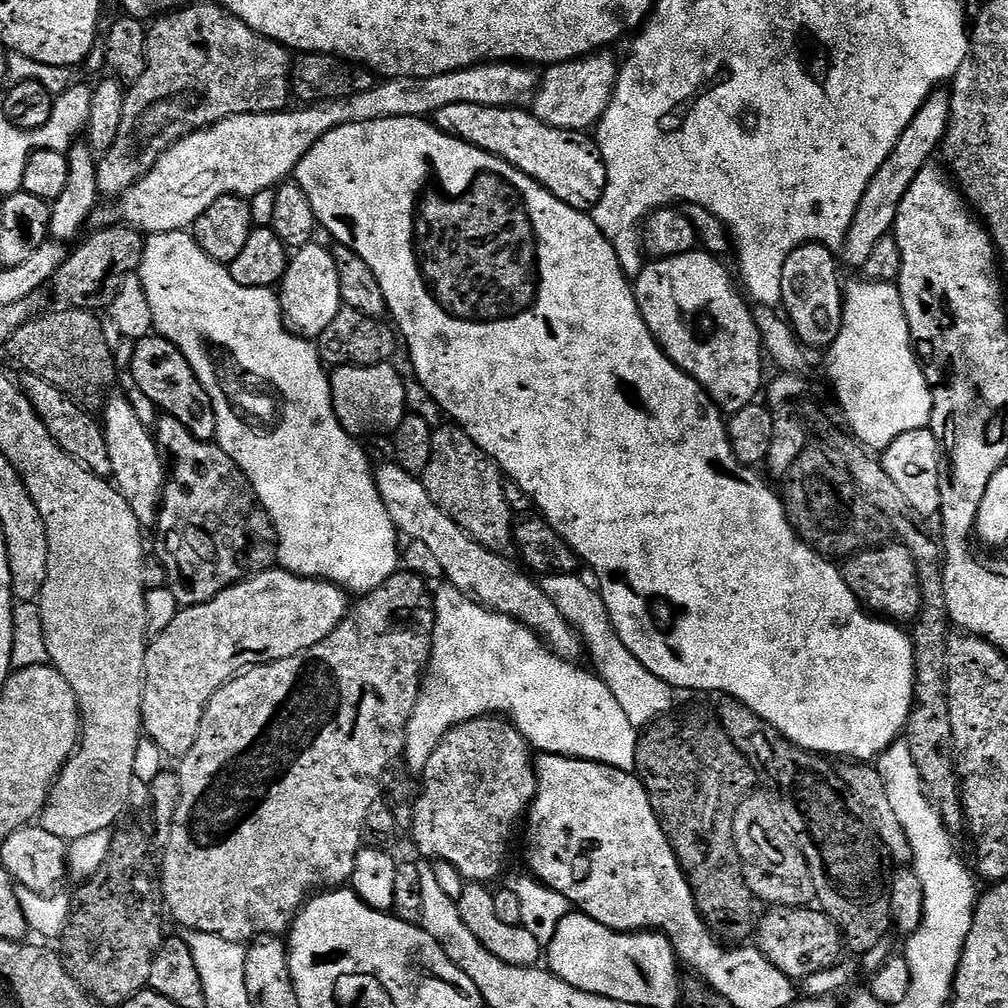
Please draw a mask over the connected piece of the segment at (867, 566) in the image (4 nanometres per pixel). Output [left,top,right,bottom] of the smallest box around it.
[843,542,920,622]

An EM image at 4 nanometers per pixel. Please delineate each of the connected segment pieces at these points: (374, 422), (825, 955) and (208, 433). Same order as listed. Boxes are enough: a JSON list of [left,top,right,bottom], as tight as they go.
[[331,363,410,438],[754,906,842,982],[130,334,215,441]]

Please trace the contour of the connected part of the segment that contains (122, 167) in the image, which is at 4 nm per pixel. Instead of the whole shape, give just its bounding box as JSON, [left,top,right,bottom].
[96,3,293,198]

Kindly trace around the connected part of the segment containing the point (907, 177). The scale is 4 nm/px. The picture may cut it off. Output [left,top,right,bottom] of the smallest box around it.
[842,91,951,270]

